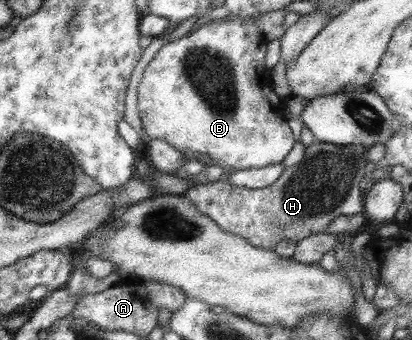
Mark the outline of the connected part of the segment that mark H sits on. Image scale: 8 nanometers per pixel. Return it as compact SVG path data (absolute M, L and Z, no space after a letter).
M314 142L305 147L305 153L298 164L285 167L273 184L257 190L249 190L231 185L222 179L204 185L195 185L187 189L184 197L200 212L207 216L220 230L240 236L257 248L274 248L280 240L296 242L307 235L332 231L334 221L341 216L353 215L362 210L363 190L359 190L360 181L364 178L364 166L368 162L365 152L368 148L353 144L336 146Z

